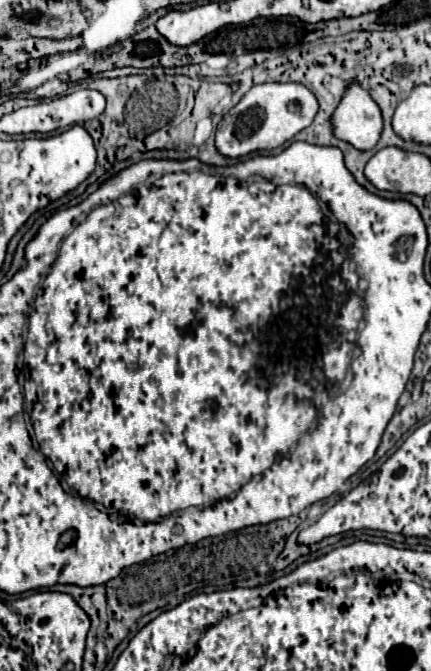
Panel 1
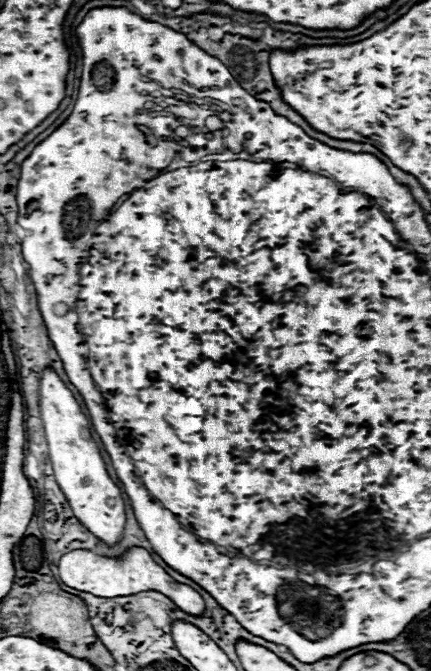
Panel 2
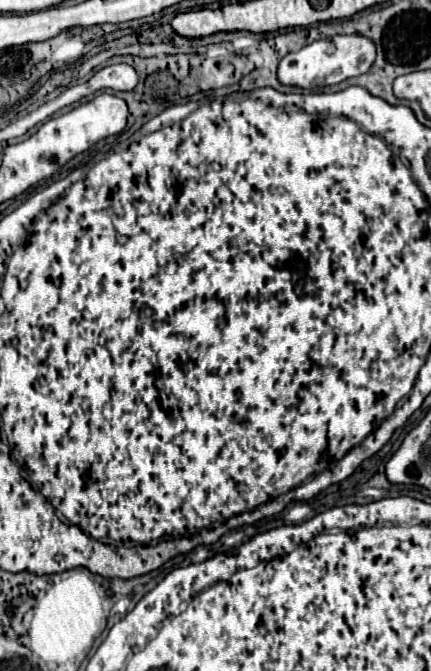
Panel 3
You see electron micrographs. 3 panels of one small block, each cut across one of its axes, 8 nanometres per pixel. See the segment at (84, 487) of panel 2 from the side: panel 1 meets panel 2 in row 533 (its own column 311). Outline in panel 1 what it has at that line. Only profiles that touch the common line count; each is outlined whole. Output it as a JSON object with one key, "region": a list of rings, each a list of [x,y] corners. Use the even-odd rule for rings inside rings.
{"region":[[[268,82],[252,86],[242,100],[222,118],[216,132],[216,148],[224,156],[244,156],[254,150],[272,150],[288,142],[300,130],[312,124],[318,112],[316,96],[298,82]]]}

